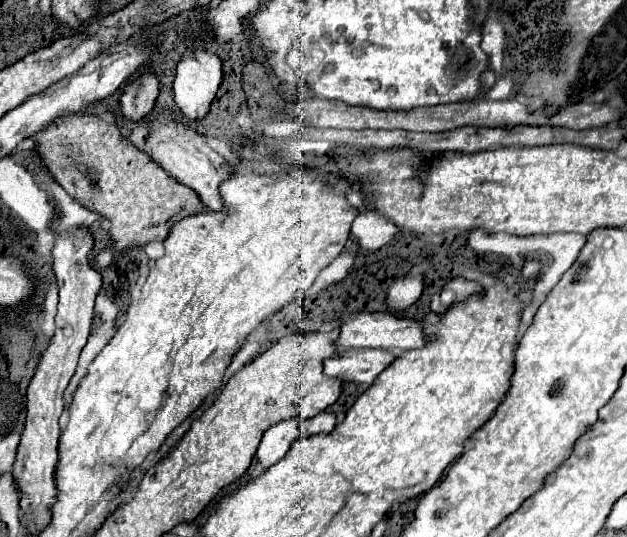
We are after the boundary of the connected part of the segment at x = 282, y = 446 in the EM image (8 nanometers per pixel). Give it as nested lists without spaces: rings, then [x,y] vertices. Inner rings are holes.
[[[285,420],[275,424],[271,430],[267,430],[263,434],[263,440],[259,444],[257,450],[257,458],[263,464],[263,468],[267,470],[269,466],[273,466],[275,462],[279,462],[291,448],[291,438],[287,440],[287,432],[285,432]]]

